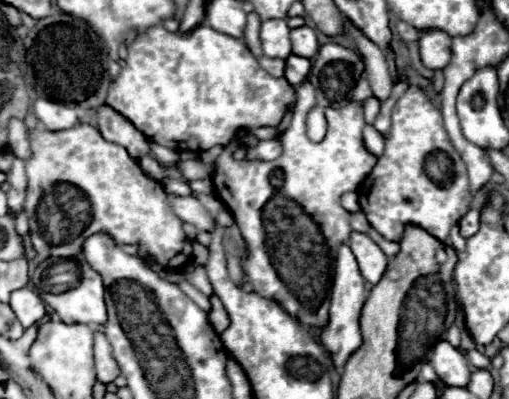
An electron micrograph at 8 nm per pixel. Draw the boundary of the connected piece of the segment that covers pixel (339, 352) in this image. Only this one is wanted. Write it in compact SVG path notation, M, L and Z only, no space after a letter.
M343 242L339 244L339 252L335 260L335 282L333 282L333 296L331 296L331 308L329 308L329 326L323 328L321 332L321 342L331 352L335 366L343 366L347 358L361 346L359 316L361 316L365 298L367 298L365 280L359 272L359 264L355 262L355 256L351 254L349 244Z

